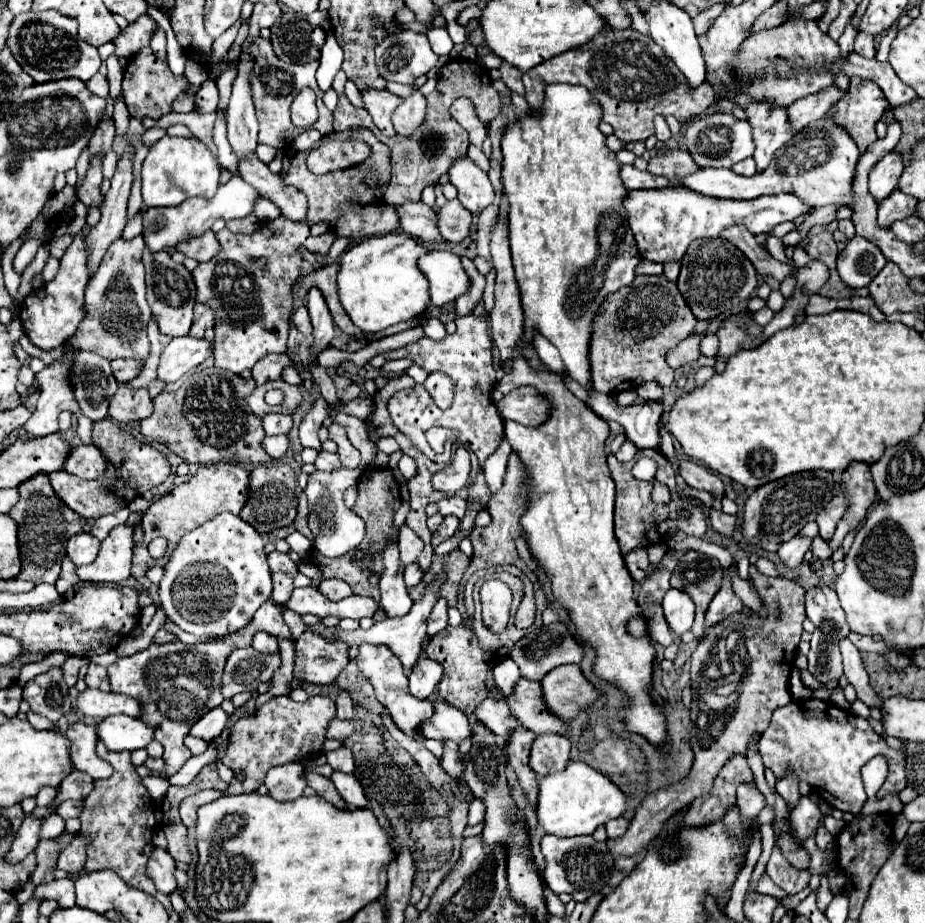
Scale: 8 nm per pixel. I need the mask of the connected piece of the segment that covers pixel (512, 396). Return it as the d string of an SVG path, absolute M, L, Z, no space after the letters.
M530 386L516 388L496 402L500 418L522 426L538 426L548 418L548 402Z

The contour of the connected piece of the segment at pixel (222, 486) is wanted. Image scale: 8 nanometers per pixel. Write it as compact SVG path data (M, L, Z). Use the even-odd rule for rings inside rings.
M222 462L222 464L212 464L212 466L202 466L202 470L198 470L188 482L178 484L172 488L172 492L154 502L142 516L142 530L144 530L144 538L140 544L134 546L134 562L132 562L132 574L146 574L152 566L166 566L166 554L160 560L150 558L148 554L148 542L152 542L158 536L164 536L170 546L168 548L176 548L176 544L182 540L184 534L188 534L190 530L202 526L204 522L212 520L214 516L222 514L222 512L232 512L232 514L240 514L246 498L248 498L248 470L244 470L238 464L230 464L230 462Z

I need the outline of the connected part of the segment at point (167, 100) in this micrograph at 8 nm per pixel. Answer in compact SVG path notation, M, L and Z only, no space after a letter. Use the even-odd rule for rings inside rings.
M142 48L138 54L134 54L124 70L124 80L122 80L122 92L124 92L124 100L128 106L130 116L144 120L144 118L152 118L158 120L164 114L172 112L172 102L186 92L188 88L188 78L186 76L176 76L168 64L164 60L160 60L158 56L154 56L154 52L150 48Z

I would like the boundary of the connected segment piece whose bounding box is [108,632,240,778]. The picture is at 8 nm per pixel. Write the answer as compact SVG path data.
M240 632L228 634L220 642L204 642L196 646L186 646L182 642L150 644L146 650L136 652L134 656L124 656L108 666L110 690L140 700L140 718L154 730L154 740L164 746L166 770L164 774L152 772L154 776L172 776L192 756L190 750L184 746L184 738L190 732L192 724L200 720L200 716L220 706L220 702L224 700L220 694L222 670L226 658L238 646Z

